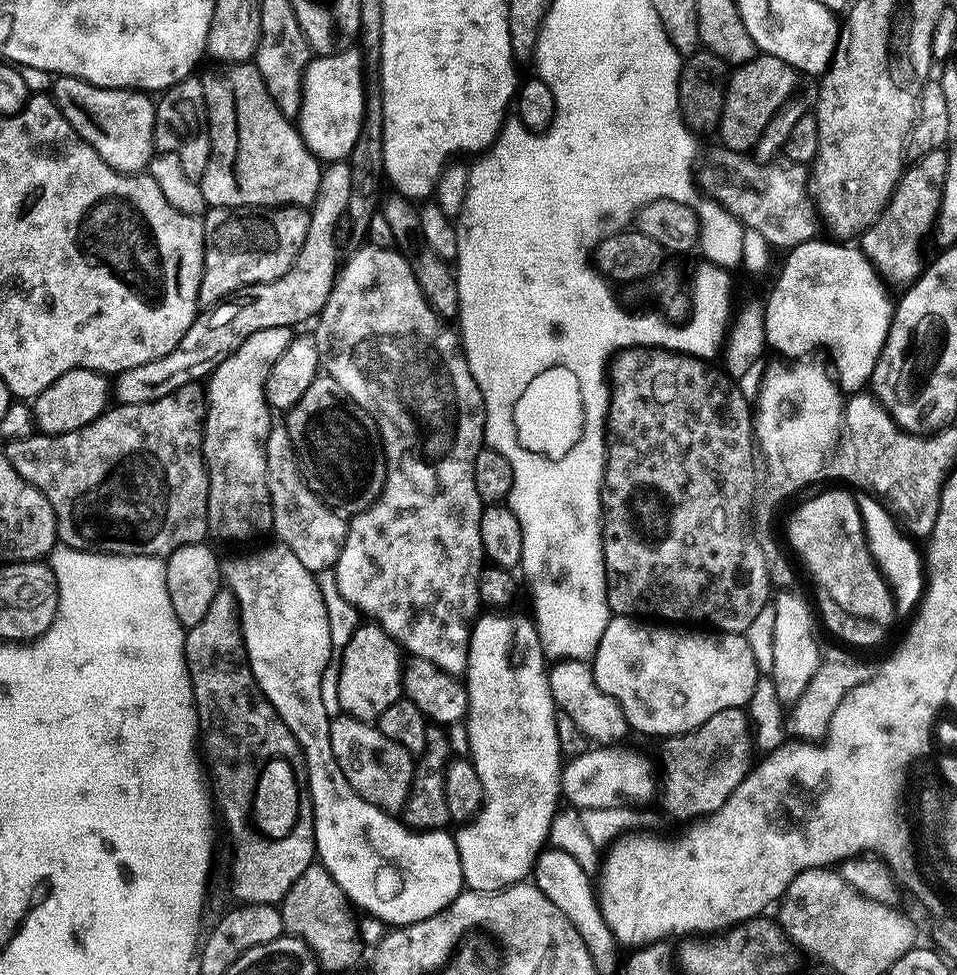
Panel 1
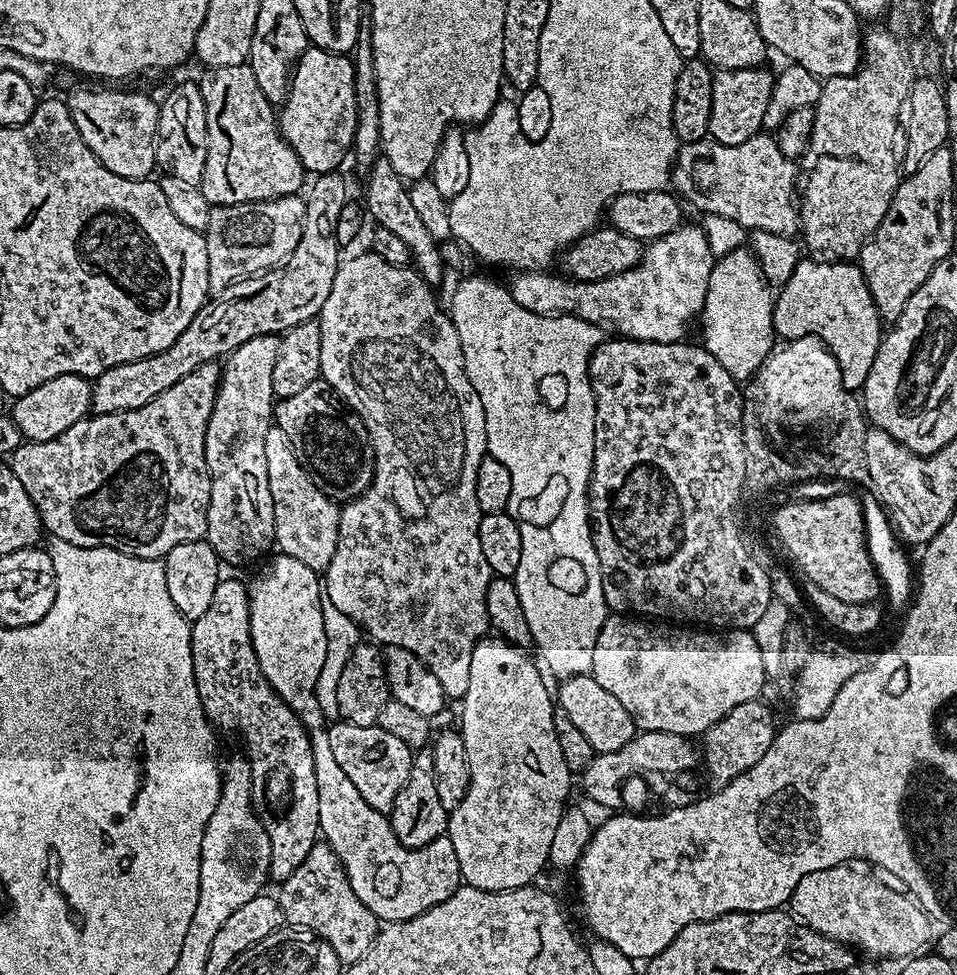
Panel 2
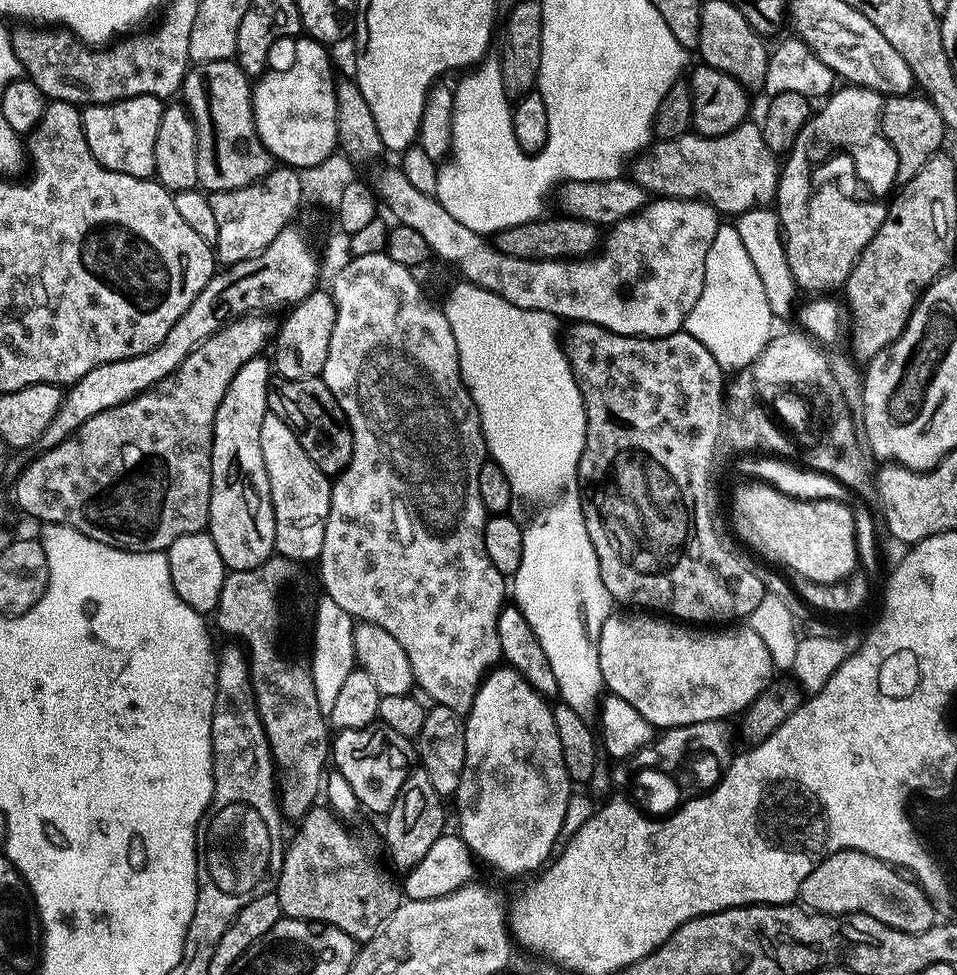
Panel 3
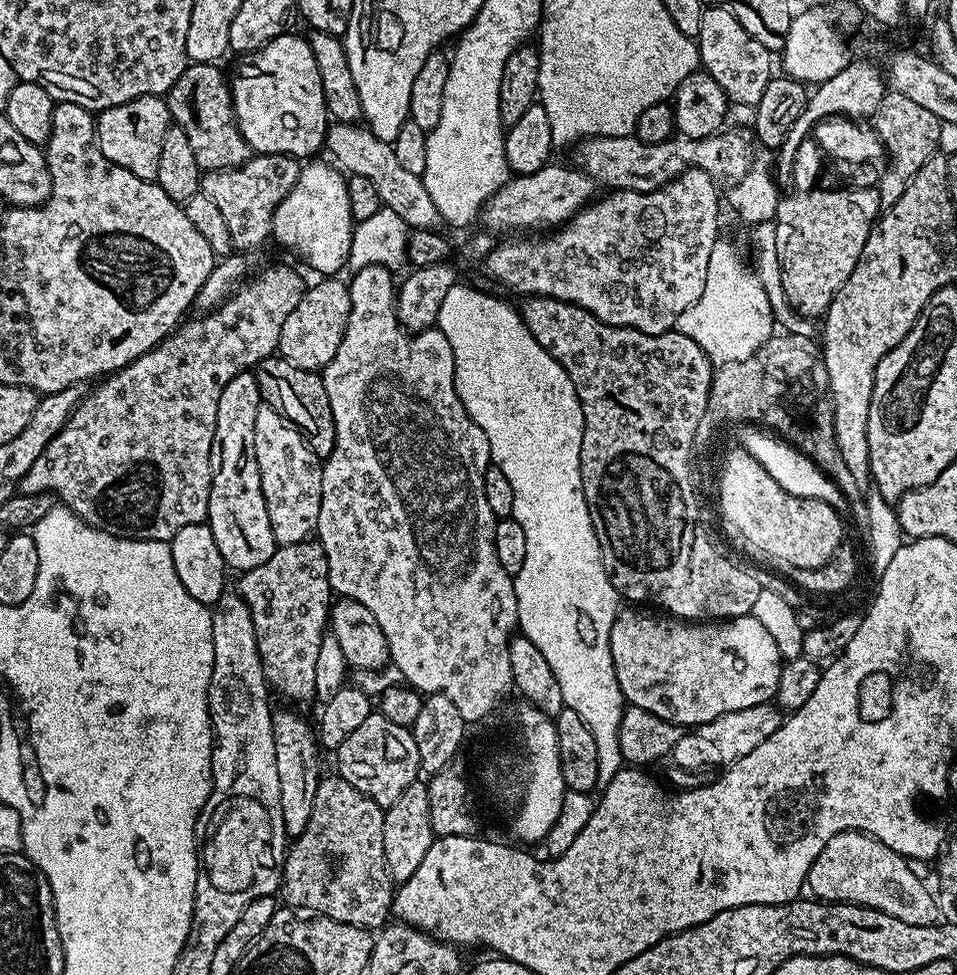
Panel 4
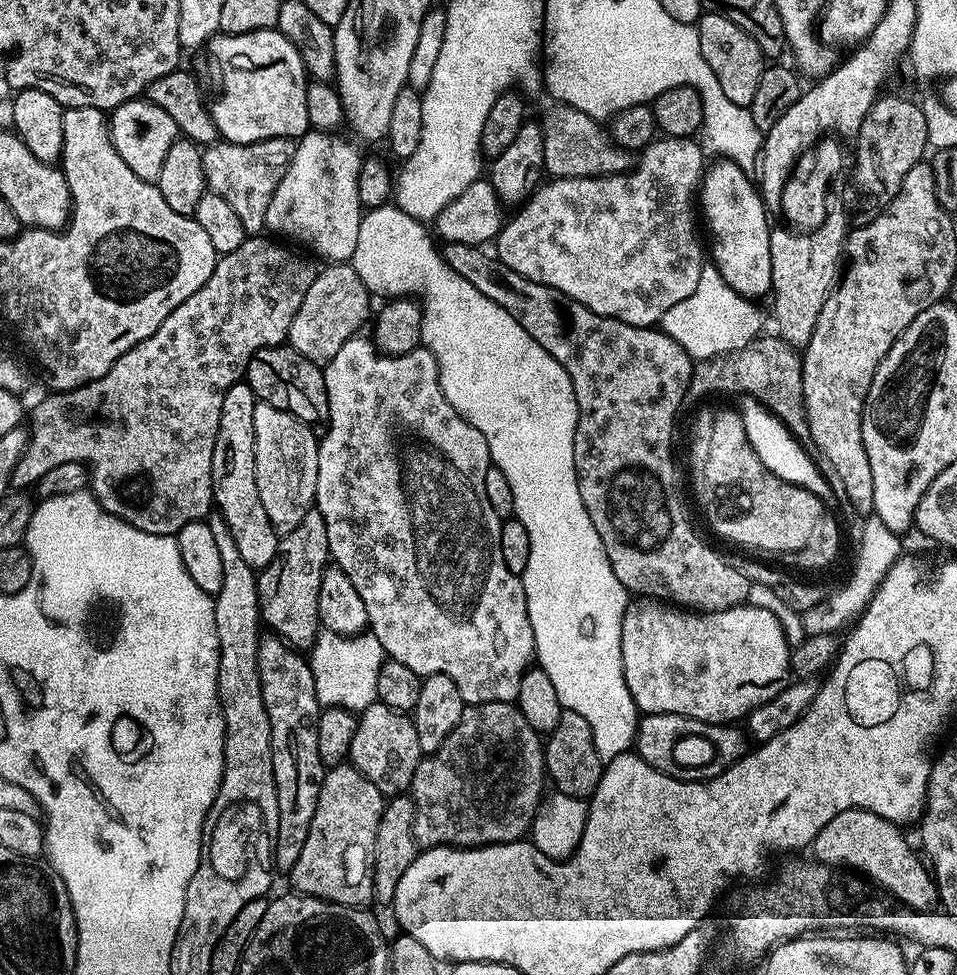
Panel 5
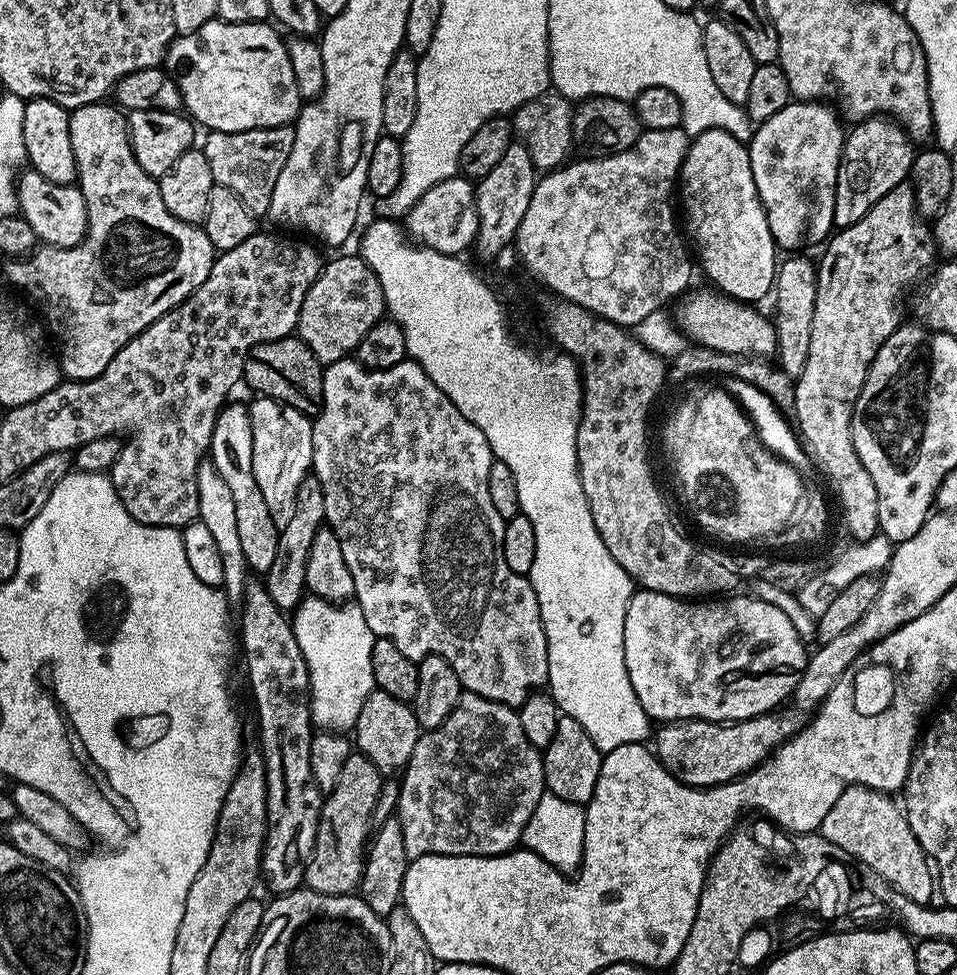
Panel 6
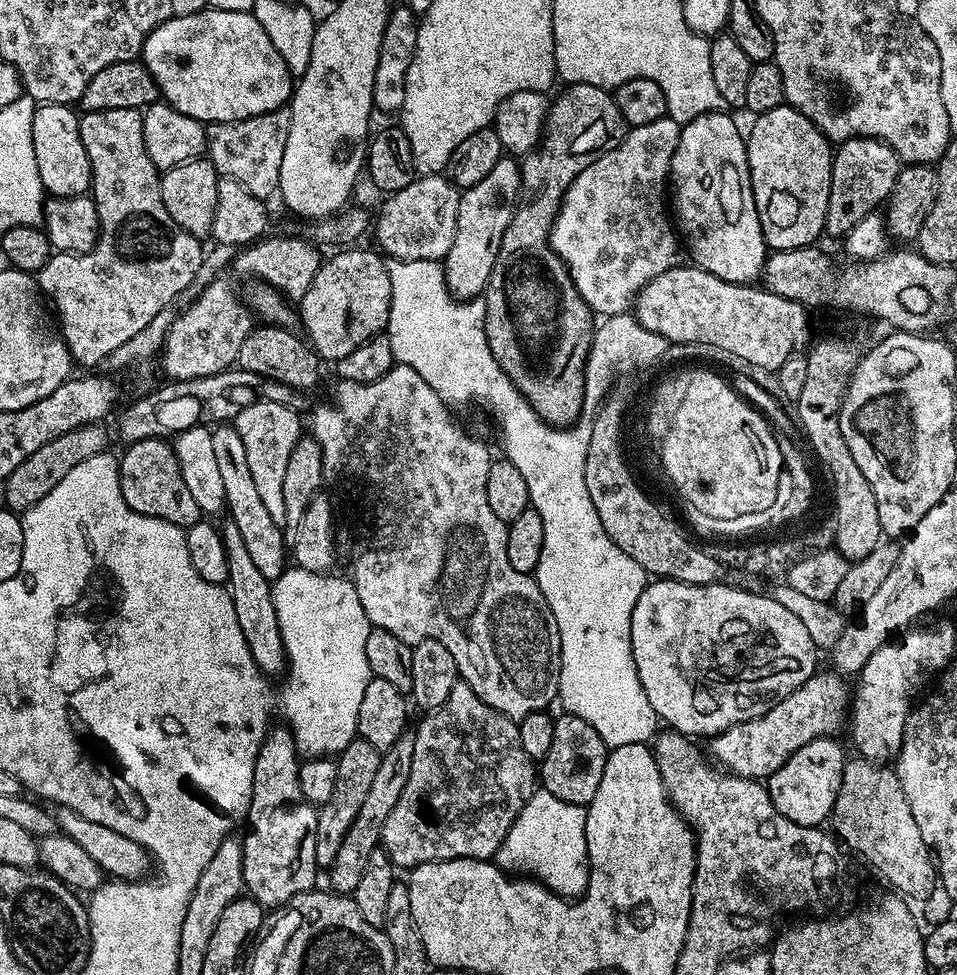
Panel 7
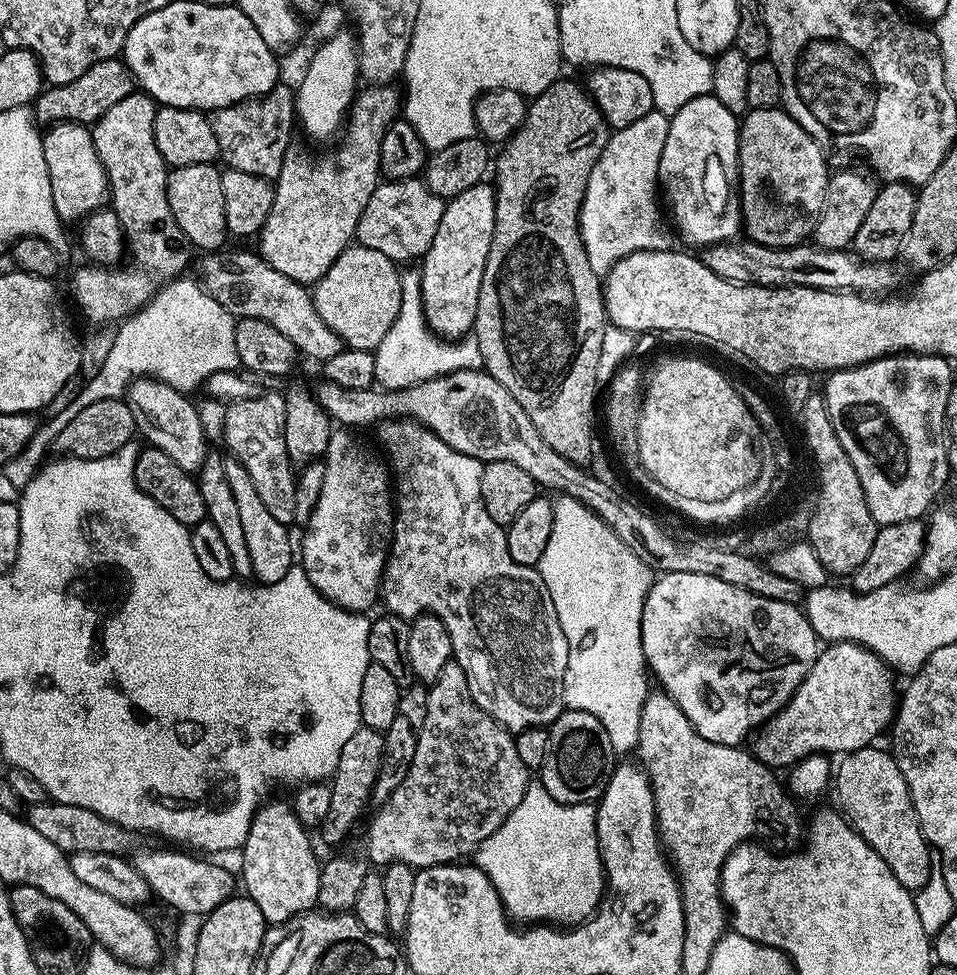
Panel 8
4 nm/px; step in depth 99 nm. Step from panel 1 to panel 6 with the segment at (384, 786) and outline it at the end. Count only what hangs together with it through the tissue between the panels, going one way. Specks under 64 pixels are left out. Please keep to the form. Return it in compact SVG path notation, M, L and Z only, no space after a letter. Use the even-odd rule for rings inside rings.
M374 690L368 695L366 702L362 702L362 710L358 714L354 729L354 744L359 755L370 758L370 762L374 762L381 774L400 774L410 762L410 754L414 754L414 746L421 731L421 726L412 712L411 703L390 698L390 694Z

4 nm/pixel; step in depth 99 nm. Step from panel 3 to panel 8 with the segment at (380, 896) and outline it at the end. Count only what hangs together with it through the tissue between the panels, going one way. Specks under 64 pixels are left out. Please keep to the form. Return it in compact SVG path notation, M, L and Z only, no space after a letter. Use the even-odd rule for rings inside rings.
M360 727L354 735L342 746L342 755L338 758L336 772L330 777L332 789L330 790L330 810L326 818L319 826L318 835L328 844L340 844L348 836L348 831L356 824L356 819L364 812L364 807L369 807L372 799L372 787L378 778L378 770L382 762L382 750L384 749L384 737L373 728Z

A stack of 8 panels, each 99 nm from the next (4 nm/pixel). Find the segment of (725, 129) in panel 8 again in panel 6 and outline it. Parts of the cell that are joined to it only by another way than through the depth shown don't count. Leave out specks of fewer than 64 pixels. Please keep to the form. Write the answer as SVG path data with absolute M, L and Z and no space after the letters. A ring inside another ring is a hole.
M715 128L691 137L688 153L680 167L678 200L684 203L684 216L692 231L691 243L700 251L698 264L717 284L723 295L741 302L760 302L764 295L773 291L778 267L778 249L766 222L766 210L754 186L754 174L745 141L734 138L726 130Z

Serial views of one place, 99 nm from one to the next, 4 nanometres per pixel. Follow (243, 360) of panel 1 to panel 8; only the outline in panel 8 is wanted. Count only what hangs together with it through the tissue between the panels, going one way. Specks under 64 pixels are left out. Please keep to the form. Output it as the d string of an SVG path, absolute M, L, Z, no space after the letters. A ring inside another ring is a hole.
M225 459L226 482L230 482L230 491L234 494L238 514L242 517L242 531L246 537L246 547L250 550L250 566L252 576L260 584L273 584L278 578L286 578L286 574L294 567L294 540L288 537L289 525L278 522L270 510L266 510L266 502L258 495L254 481L250 474L246 474L246 468L237 460Z

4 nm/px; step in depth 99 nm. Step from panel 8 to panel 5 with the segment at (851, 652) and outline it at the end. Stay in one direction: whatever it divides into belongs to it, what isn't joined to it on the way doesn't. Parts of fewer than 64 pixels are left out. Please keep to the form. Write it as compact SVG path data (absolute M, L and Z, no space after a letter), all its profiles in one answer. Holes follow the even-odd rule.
M650 712L641 715L636 722L636 743L634 751L636 755L643 758L650 766L654 766L659 772L667 773L672 764L672 758L677 755L675 743L679 739L687 736L701 736L708 739L713 744L714 758L720 765L708 764L704 768L704 772L700 768L692 768L688 772L687 779L692 782L700 782L705 777L711 778L717 776L722 771L721 766L727 766L736 760L742 759L750 750L750 740L743 731L741 733L736 726L728 722L705 722L702 720L689 720L682 712L667 712L666 714L656 714Z

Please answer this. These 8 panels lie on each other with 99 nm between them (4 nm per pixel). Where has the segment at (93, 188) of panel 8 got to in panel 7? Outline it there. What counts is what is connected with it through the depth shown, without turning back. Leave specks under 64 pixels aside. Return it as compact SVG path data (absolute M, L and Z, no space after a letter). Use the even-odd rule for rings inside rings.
M41 104L34 114L34 158L38 162L38 178L42 178L49 197L82 196L92 187L90 158L86 158L86 146L82 146L80 116L72 111L67 104Z

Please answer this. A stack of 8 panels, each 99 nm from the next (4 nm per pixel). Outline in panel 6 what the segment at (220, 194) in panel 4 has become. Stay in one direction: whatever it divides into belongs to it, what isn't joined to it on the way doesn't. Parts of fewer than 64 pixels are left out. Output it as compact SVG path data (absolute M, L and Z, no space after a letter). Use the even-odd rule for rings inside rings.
M292 124L241 132L208 132L204 144L202 140L202 151L206 154L206 162L210 162L214 184L226 186L226 190L238 194L238 198L242 198L242 206L246 206L253 216L267 217L270 198L274 198L274 186L278 182L278 174L282 174L282 166L286 166L286 158L290 158L295 133Z

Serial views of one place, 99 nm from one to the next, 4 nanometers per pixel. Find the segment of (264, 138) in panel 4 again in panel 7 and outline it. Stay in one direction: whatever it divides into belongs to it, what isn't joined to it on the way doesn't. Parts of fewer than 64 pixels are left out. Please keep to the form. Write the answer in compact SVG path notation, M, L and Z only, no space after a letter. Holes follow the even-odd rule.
M206 7L198 14L172 15L146 38L142 62L150 70L163 103L205 126L270 114L270 110L285 107L294 91L294 77L286 62L282 62L282 54L274 50L274 42L266 38L266 30L258 26L258 18L254 18L251 12Z

